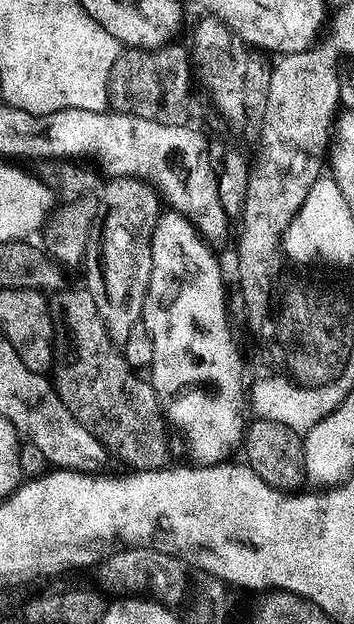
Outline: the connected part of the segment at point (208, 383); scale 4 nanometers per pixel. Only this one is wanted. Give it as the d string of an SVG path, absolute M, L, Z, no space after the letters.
M164 212L161 213L160 219L158 220L158 224L154 228L154 236L152 237L152 269L150 270L150 284L148 285L148 295L146 296L146 300L144 301L144 316L143 316L143 323L145 328L152 333L152 339L154 340L154 360L152 361L152 365L150 367L150 381L152 387L154 388L154 392L158 396L158 400L160 401L160 406L164 409L164 416L168 419L169 423L173 427L176 426L180 430L188 430L188 446L192 449L192 454L197 463L202 466L216 466L220 462L229 461L233 457L232 449L239 447L244 440L244 431L246 429L246 417L244 418L244 410L246 414L246 382L243 382L244 376L246 377L246 366L245 363L242 361L242 354L240 356L239 352L236 351L238 348L238 342L232 338L230 328L227 327L227 297L226 291L224 292L224 274L220 271L220 262L216 259L216 254L212 250L213 247L209 245L206 241L204 234L197 229L195 223L191 221L189 218L185 218L183 214L177 214L175 212Z

